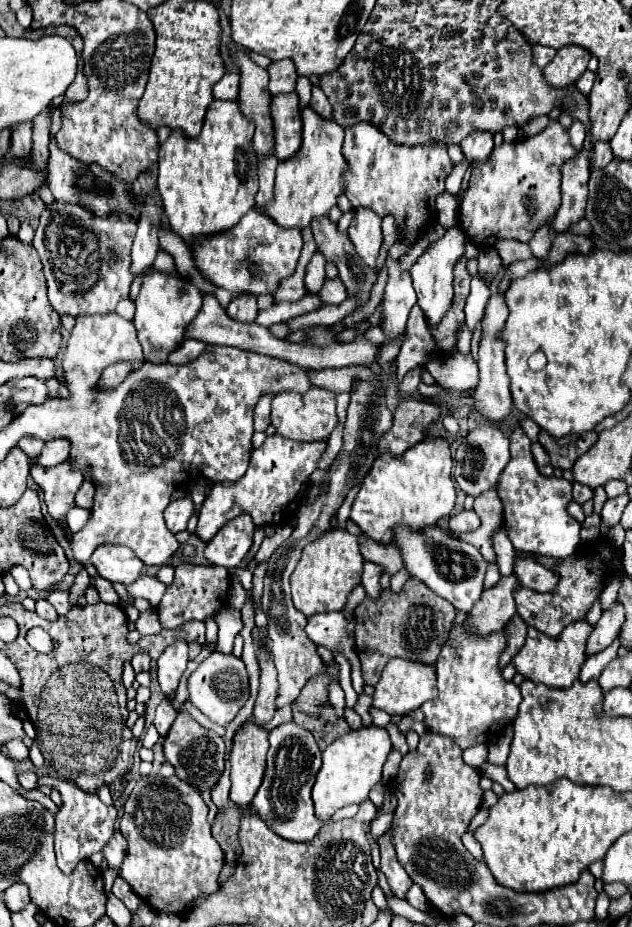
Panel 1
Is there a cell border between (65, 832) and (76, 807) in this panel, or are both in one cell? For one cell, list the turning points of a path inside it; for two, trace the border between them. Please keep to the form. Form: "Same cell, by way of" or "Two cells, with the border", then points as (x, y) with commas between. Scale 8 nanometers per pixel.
Same cell, by way of (71, 820)

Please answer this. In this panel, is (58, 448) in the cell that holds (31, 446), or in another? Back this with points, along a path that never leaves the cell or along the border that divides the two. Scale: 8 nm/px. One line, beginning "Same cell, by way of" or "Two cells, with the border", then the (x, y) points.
Two cells, with the border (32, 461), (35, 460), (36, 457), (39, 457), (41, 450), (44, 448), (45, 442)

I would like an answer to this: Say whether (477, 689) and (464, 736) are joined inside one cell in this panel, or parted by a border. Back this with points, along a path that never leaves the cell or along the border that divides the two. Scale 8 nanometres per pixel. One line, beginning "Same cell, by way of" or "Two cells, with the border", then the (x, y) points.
Same cell, by way of (464, 712)

